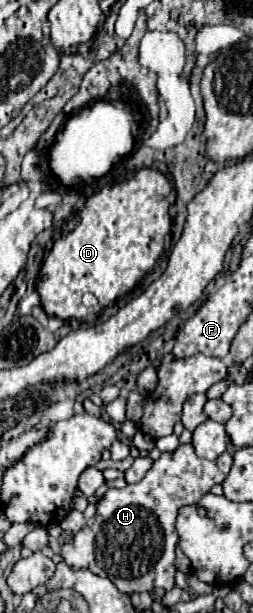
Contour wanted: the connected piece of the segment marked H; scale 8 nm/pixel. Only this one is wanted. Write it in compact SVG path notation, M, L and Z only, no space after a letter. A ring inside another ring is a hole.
M182 444L172 454L162 454L152 470L144 476L138 484L128 484L122 490L110 488L102 500L98 500L98 512L94 518L88 520L86 528L80 530L72 542L66 542L62 546L62 560L72 570L90 570L96 576L108 578L120 592L124 594L136 594L136 592L152 592L154 588L172 590L174 588L174 574L176 574L176 546L178 546L178 532L176 532L176 518L178 510L184 506L198 504L204 494L210 492L214 484L222 484L230 472L232 456L224 452L218 456L218 460L204 460L198 458L192 444Z

